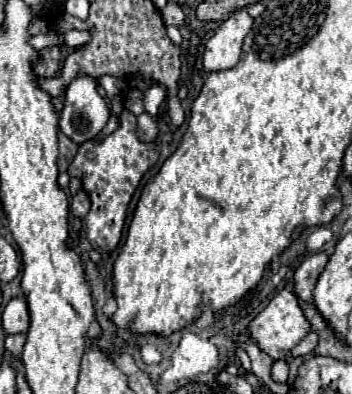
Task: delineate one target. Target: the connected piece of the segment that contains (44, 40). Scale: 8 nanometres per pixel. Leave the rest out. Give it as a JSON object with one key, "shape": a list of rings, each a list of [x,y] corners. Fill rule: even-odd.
{"shape":[[[48,31],[48,33],[38,33],[38,35],[34,35],[32,39],[30,39],[30,43],[32,43],[32,47],[34,49],[44,49],[44,47],[54,47],[54,45],[58,45],[58,47],[64,47],[64,41],[62,41],[62,35],[58,35],[56,31]]]}

